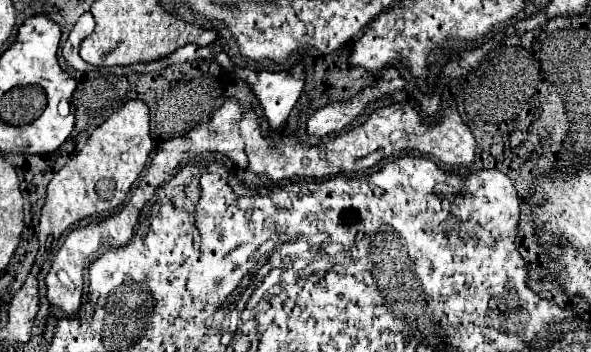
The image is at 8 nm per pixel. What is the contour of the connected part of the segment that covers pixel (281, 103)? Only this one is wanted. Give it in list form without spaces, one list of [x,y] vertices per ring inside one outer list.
[[[302,65],[296,67],[296,75],[290,73],[268,73],[260,71],[256,83],[252,83],[252,91],[264,109],[266,121],[270,125],[270,133],[280,129],[280,125],[288,119],[296,99],[300,97],[304,87],[304,71]]]

